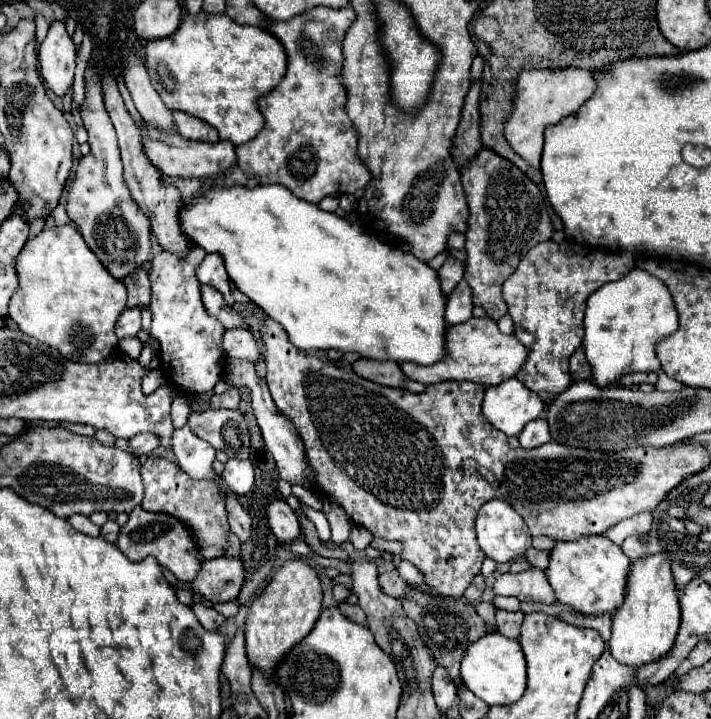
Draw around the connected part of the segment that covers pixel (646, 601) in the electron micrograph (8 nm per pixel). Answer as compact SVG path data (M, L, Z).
M646 557L630 565L626 601L612 619L612 637L608 641L612 657L628 667L642 667L662 659L674 645L680 625L678 593L674 589L670 565L662 557Z

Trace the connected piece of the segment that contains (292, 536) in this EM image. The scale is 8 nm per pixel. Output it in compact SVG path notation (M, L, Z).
M274 499L266 509L266 517L268 517L268 525L272 533L280 541L292 543L300 537L302 529L300 529L298 517L294 515L294 511L290 509L290 505L284 499Z

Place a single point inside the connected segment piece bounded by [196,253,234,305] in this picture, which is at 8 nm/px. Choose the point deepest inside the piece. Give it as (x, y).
(212, 270)

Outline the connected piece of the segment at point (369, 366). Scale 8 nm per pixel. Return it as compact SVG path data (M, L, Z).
M358 359L352 363L352 369L356 375L380 383L380 385L388 385L388 387L402 387L404 383L404 375L400 371L398 363L392 361L370 361L370 359Z

